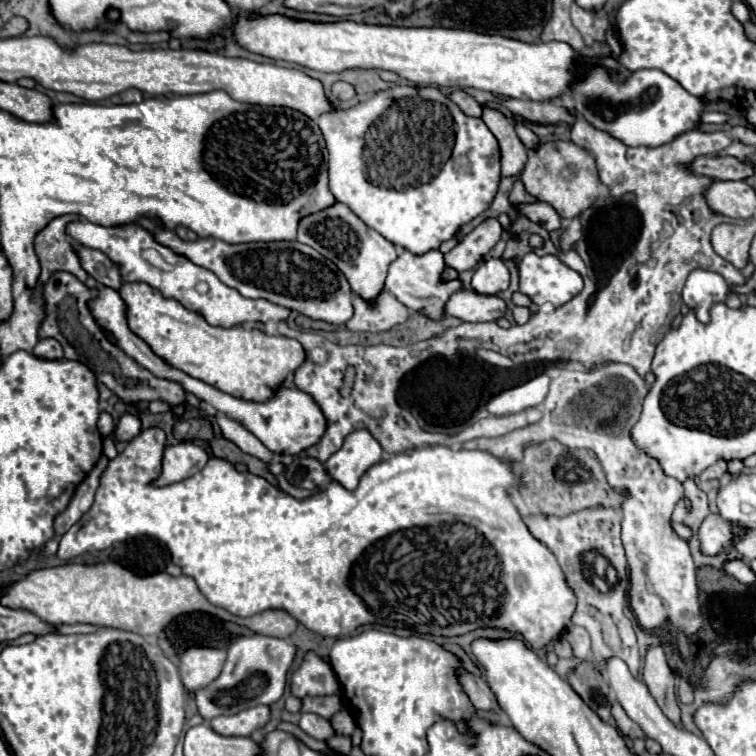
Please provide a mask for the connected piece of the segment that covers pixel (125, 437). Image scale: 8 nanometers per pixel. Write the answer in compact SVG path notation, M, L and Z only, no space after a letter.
M124 414L124 416L120 418L120 422L118 422L114 434L116 434L118 440L128 442L128 440L136 438L136 436L140 434L140 430L142 430L142 422L140 422L140 418L134 416L134 414Z

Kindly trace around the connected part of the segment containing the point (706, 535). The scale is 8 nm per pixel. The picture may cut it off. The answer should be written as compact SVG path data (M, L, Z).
M708 514L696 532L700 540L700 552L704 556L728 554L734 548L734 528L736 522L724 520L720 514Z

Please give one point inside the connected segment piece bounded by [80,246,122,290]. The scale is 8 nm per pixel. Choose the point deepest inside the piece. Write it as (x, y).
(95, 263)

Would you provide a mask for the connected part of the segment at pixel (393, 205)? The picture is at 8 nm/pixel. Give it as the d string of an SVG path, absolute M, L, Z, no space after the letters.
M392 86L388 90L382 90L374 94L372 98L358 102L350 108L336 110L322 114L318 120L318 126L324 134L326 148L328 148L328 179L329 189L338 202L344 202L368 228L382 234L388 242L394 246L400 246L404 250L410 250L412 254L426 254L428 250L438 248L444 240L450 240L458 234L458 230L474 220L478 214L482 214L494 200L498 184L500 184L500 148L494 134L488 130L488 126L482 122L482 118L466 116L446 94L442 94L438 88L416 88L416 86Z

